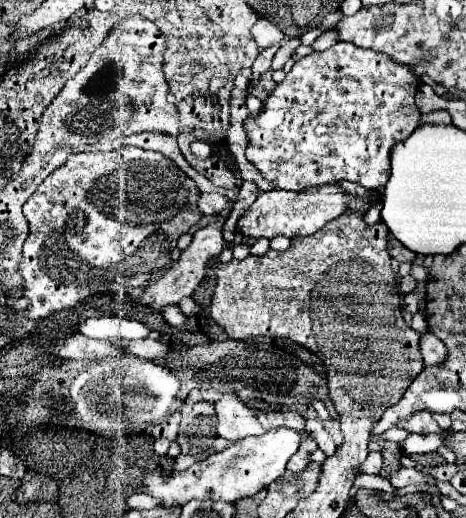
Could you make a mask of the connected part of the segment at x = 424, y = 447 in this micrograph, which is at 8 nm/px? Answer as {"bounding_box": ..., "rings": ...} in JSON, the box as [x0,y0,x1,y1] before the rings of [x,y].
{"bounding_box":[405,431,449,455],"rings":[[[439,431],[439,433],[433,433],[433,435],[409,435],[405,439],[405,453],[411,455],[411,453],[431,453],[431,451],[437,451],[445,439],[447,439],[449,431]]]}

